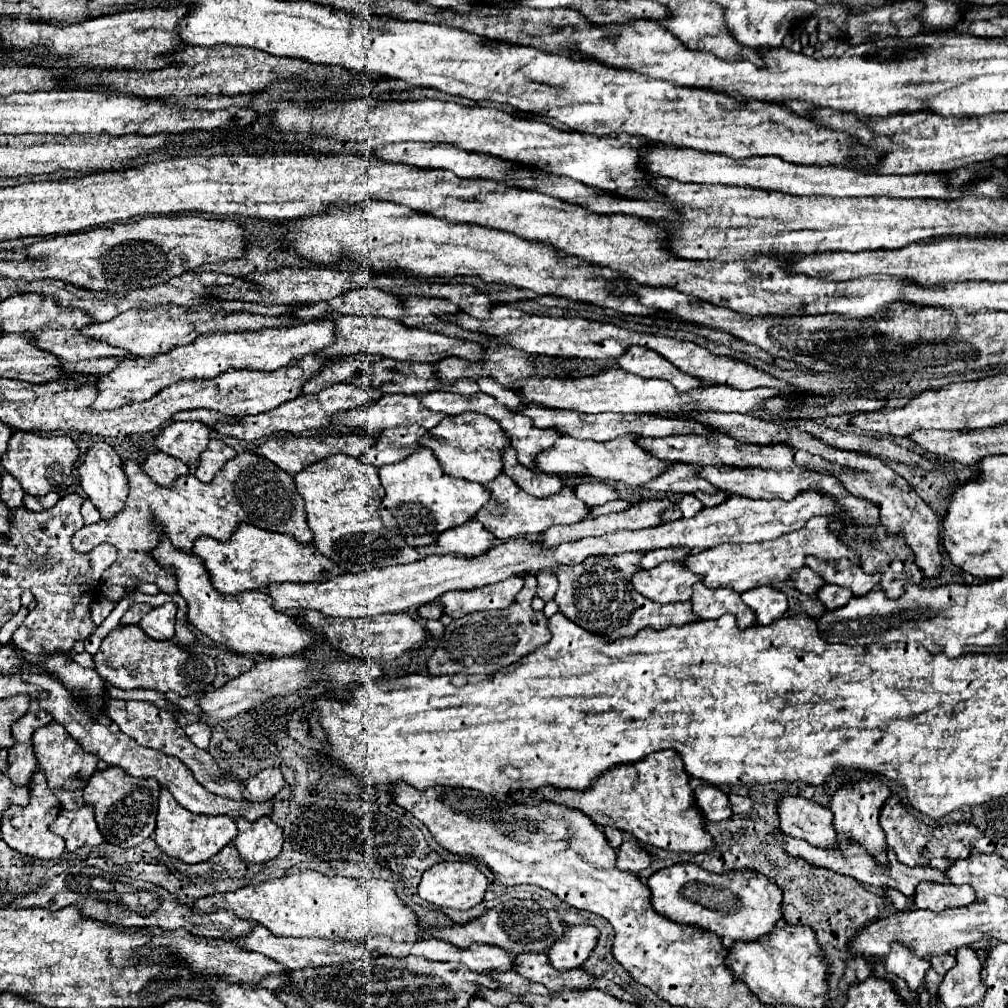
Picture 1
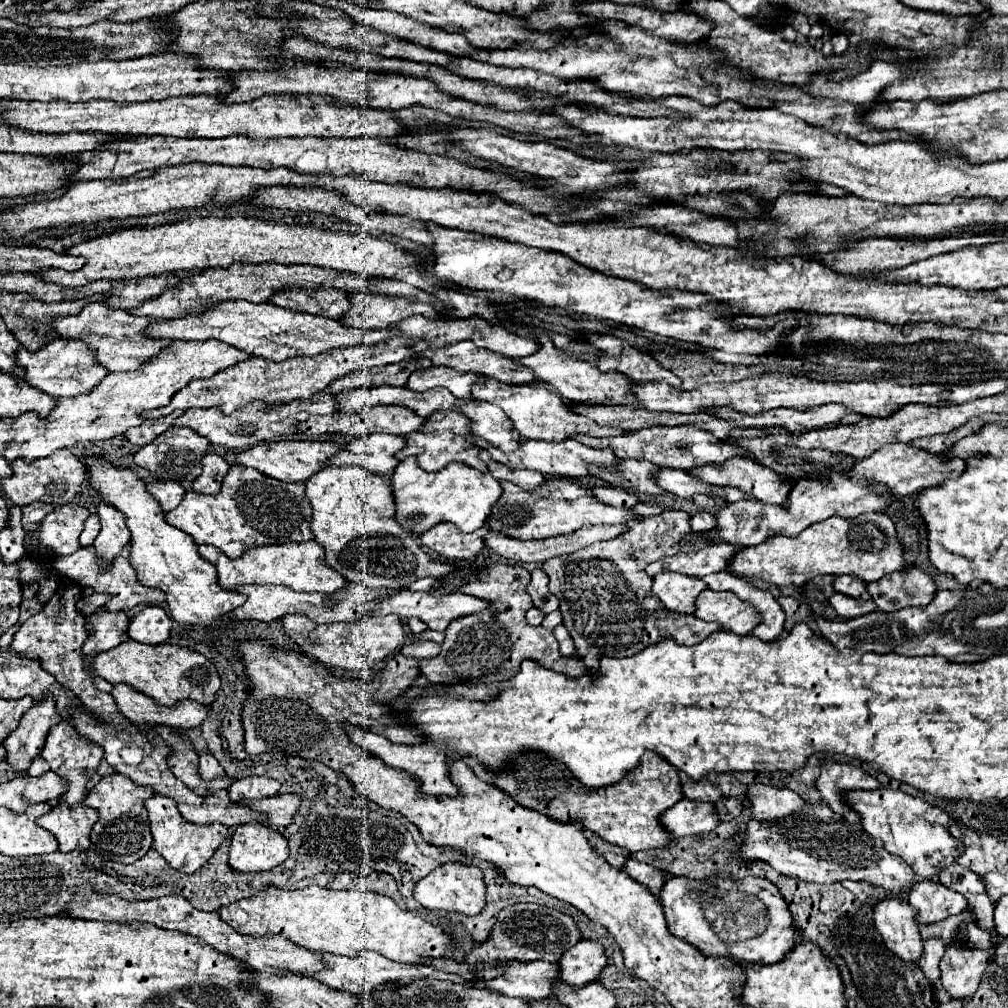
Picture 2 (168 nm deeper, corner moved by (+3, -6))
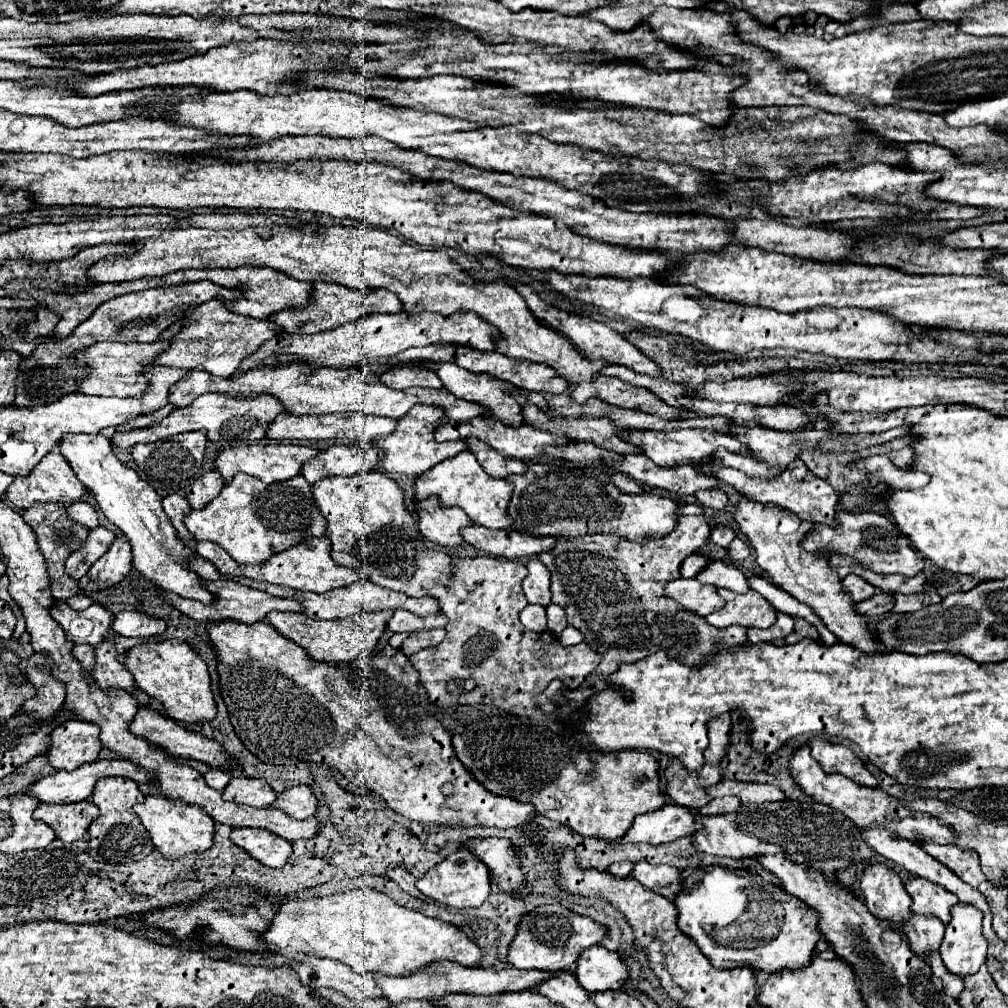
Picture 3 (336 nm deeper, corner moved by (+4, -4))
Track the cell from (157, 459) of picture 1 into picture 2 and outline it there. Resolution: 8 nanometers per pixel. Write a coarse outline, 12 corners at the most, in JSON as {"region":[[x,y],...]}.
{"region":[[176,481],[146,483],[164,511],[180,505],[186,489]]}

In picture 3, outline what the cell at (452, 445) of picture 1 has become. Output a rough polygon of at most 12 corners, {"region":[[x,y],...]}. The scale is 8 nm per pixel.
{"region":[[417,405],[379,447],[387,473],[421,475],[465,451],[465,441],[437,443],[441,407]]}

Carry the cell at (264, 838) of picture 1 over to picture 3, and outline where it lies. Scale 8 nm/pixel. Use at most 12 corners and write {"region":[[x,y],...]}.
{"region":[[233,829],[231,841],[267,867],[283,867],[291,843],[265,829]]}

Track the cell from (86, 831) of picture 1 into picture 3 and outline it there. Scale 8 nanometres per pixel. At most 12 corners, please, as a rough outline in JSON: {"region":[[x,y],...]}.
{"region":[[89,799],[39,803],[45,821],[65,843],[85,839],[99,809]]}

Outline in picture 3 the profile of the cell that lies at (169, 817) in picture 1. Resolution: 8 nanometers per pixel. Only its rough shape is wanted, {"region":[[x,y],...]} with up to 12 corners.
{"region":[[147,795],[133,807],[169,859],[207,851],[213,819],[197,805]]}

